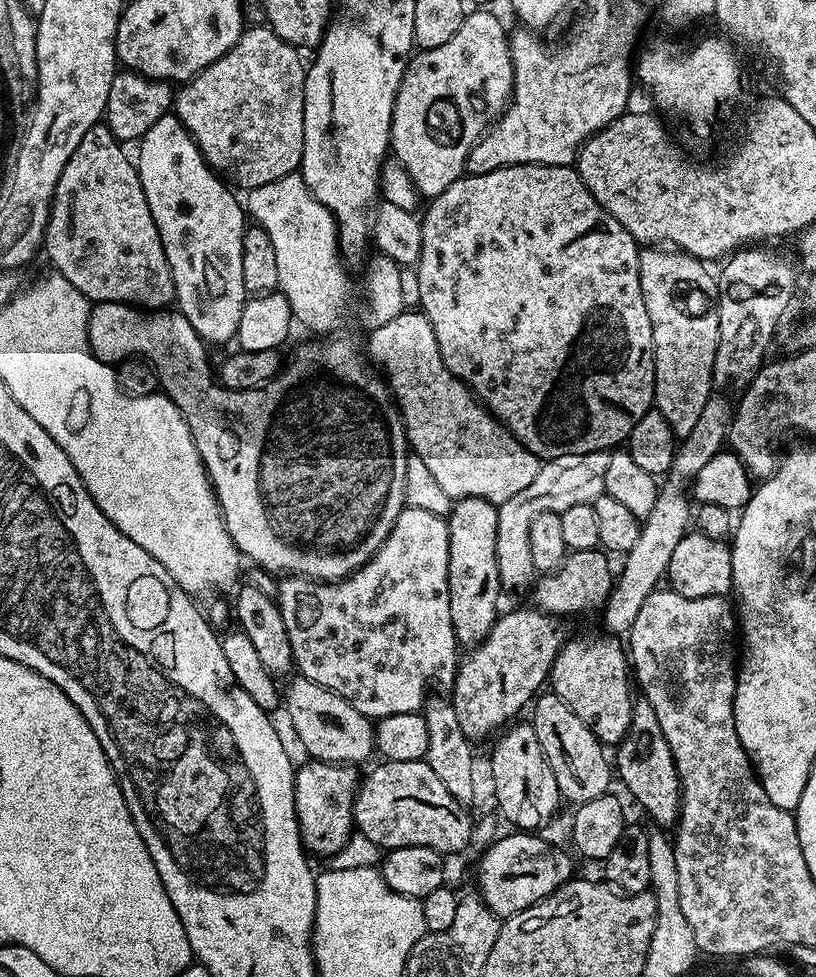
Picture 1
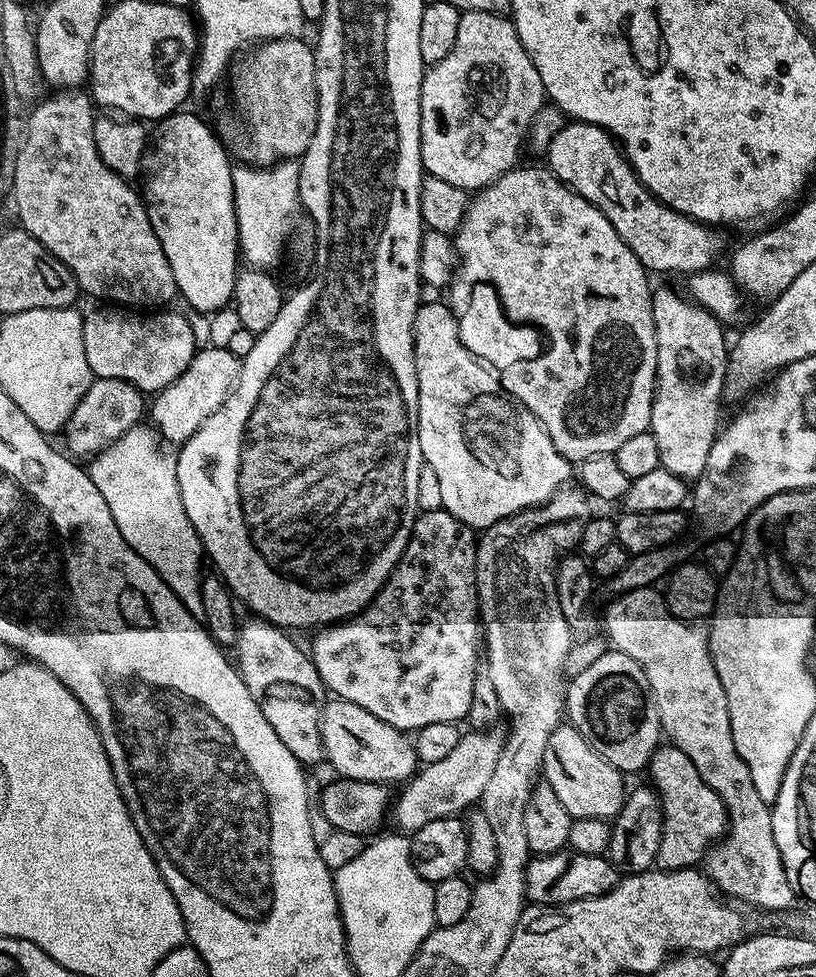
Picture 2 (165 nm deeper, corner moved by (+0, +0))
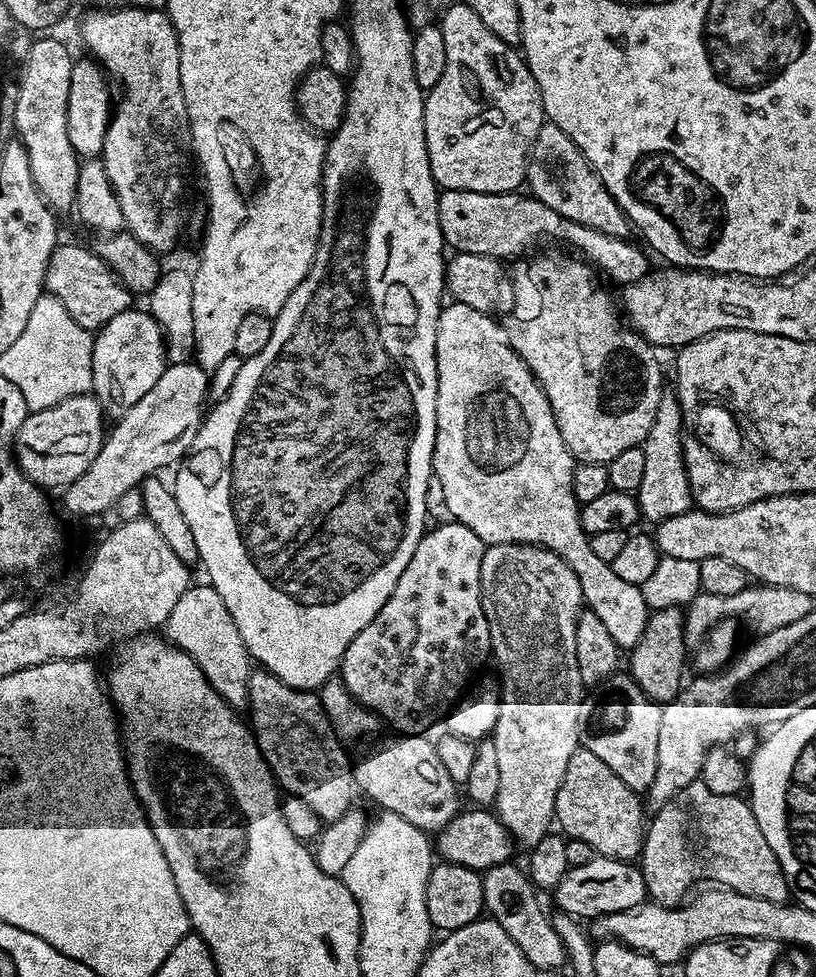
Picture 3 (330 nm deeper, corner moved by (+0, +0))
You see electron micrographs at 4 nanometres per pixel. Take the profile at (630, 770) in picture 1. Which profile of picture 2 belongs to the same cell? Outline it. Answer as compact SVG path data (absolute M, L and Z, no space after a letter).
M670 742L661 743L652 755L646 776L652 779L651 787L660 795L662 806L662 842L658 842L655 867L665 872L697 867L728 827L728 811L722 798L702 782L702 774L698 774L694 762Z

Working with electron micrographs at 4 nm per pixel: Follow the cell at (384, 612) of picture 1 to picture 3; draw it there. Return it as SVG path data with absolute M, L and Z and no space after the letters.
M453 522L429 527L425 531L424 537L418 542L410 562L406 562L406 570L402 570L402 578L398 578L398 586L394 586L394 594L390 594L390 598L386 598L386 606L382 606L382 610L378 610L374 622L370 622L370 626L366 626L366 630L362 630L362 634L358 634L358 638L354 638L354 642L350 642L350 646L346 646L346 654L340 659L340 667L338 669L338 675L344 681L346 690L363 708L368 709L369 712L375 712L383 723L385 720L392 727L392 730L397 733L427 733L429 731L427 728L439 716L440 719L447 717L457 701L465 695L463 692L464 687L468 684L468 679L484 663L489 663L492 651L490 626L486 622L486 614L482 610L482 558L484 557L485 547L484 541L478 538L478 534L474 534L474 530L470 530L465 524Z

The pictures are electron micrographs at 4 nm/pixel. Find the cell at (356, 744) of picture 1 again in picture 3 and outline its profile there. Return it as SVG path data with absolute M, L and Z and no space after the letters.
M392 734L354 764L354 784L385 812L406 818L410 826L435 834L461 811L458 782L438 759L435 743L424 734Z

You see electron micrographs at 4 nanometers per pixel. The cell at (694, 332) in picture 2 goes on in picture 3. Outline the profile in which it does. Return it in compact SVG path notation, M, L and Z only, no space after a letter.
M661 395L650 434L646 434L642 445L645 454L645 465L642 473L642 486L634 493L640 503L640 514L645 521L659 522L682 514L693 507L690 482L687 480L682 440L685 436L684 412L681 401L675 395Z

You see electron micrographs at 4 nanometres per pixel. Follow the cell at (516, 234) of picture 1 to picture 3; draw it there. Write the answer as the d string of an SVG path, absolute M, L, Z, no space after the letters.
M572 254L564 255L568 256L533 255L531 258L528 258L533 258L533 260L525 259L523 262L513 263L516 265L510 268L510 281L512 283L512 299L514 301L514 317L516 316L516 320L506 324L506 331L508 333L508 340L512 343L512 349L523 358L526 366L532 371L534 378L539 382L540 389L546 394L546 398L552 407L554 422L562 434L562 442L566 442L572 457L581 464L594 462L595 464L608 465L611 460L618 458L618 454L622 454L622 450L630 450L631 448L643 445L646 434L650 434L650 426L654 422L654 414L658 410L658 402L662 395L662 389L660 389L660 364L656 361L658 352L653 345L647 344L636 333L635 328L625 323L621 313L618 311L617 301L615 304L612 301L611 294L606 289L600 288L599 282L596 281L597 273L594 271L593 266L583 258L577 258Z

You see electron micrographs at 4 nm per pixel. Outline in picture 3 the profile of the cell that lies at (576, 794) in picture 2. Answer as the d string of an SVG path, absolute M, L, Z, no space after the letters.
M579 747L576 753L570 758L570 766L566 766L566 774L562 778L562 786L556 795L556 818L555 823L560 824L559 831L565 837L577 840L578 842L586 842L586 846L590 846L593 853L597 856L609 856L615 860L623 860L632 862L640 855L640 847L644 845L644 833L646 831L646 808L642 803L641 797L630 790L630 786L626 786L626 782L622 782L622 778L618 778L618 774L614 774L614 770L610 770L610 766L606 766L606 762L602 762L602 758L598 758L595 754L590 754L590 750Z

